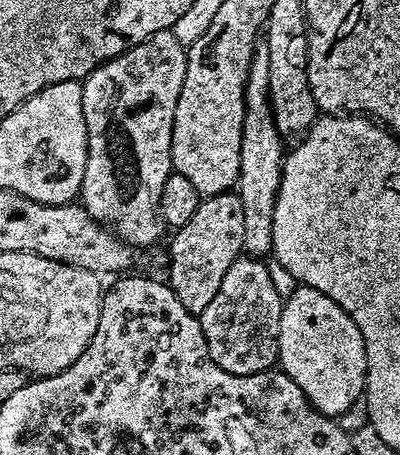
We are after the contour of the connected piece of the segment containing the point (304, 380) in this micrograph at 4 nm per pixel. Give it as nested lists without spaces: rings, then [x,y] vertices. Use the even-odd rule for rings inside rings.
[[[298,285],[291,297],[285,298],[282,313],[278,316],[278,365],[300,387],[310,404],[331,419],[341,418],[341,413],[363,396],[366,383],[366,348],[360,327],[328,295],[312,292],[306,285]]]

